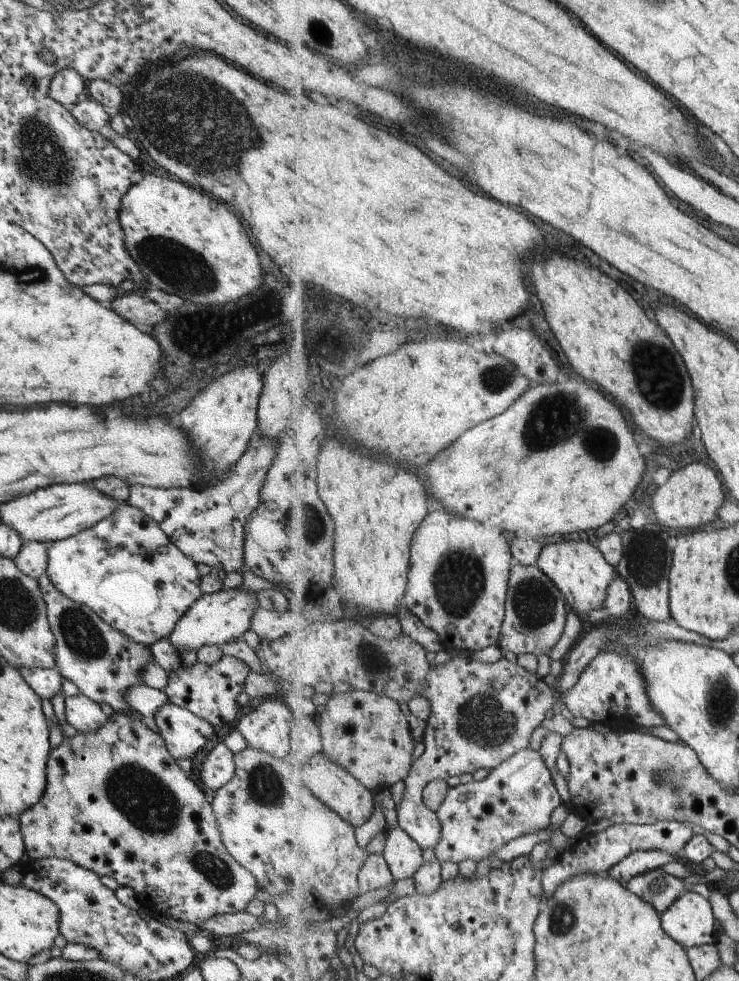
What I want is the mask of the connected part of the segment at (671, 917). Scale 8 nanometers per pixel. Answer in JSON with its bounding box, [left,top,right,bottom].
[661,891,718,950]

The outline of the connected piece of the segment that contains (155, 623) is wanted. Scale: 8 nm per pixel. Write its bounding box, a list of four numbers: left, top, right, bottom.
[45,504,202,647]

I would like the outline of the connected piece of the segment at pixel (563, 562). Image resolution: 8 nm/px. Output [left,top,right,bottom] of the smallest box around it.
[537,540,617,614]

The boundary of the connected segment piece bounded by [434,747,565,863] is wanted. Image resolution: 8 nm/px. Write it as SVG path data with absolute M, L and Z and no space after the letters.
M526 748L517 755L513 755L509 760L500 764L497 768L490 771L489 776L480 781L470 781L465 784L459 784L451 787L445 802L436 812L443 824L442 839L436 846L435 856L441 861L463 862L471 858L478 862L485 856L489 856L495 848L501 844L529 834L549 828L551 816L559 806L565 805L553 778L551 770L541 758L541 753L533 748Z

